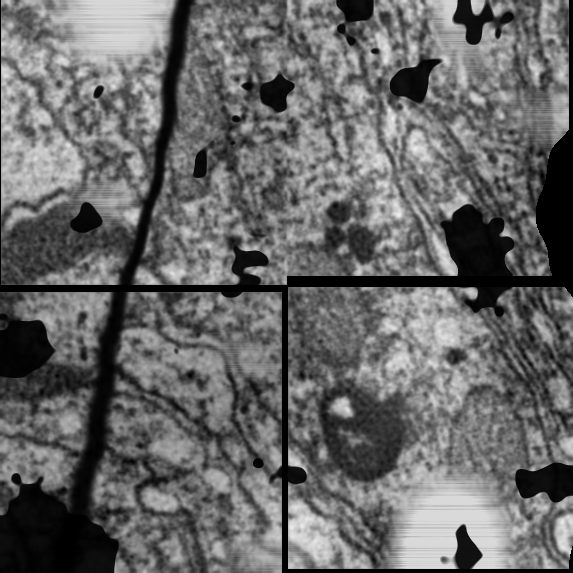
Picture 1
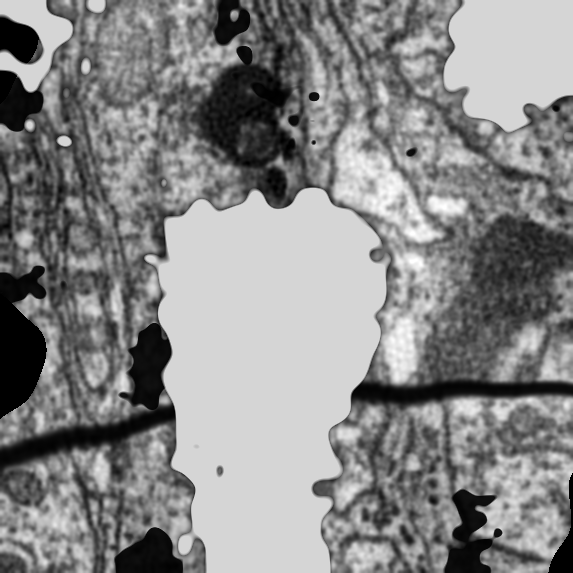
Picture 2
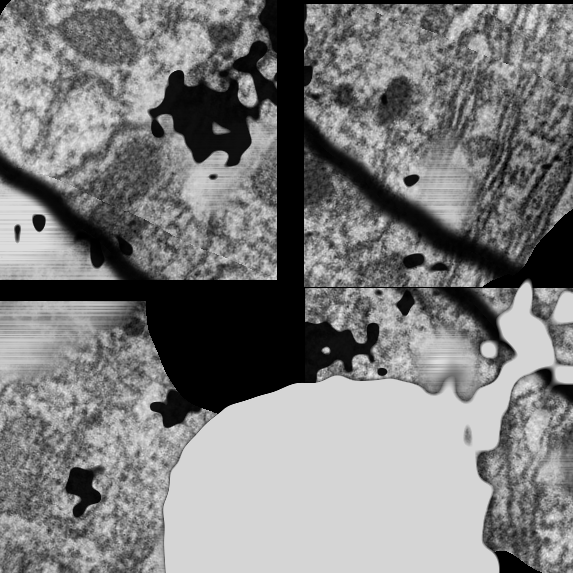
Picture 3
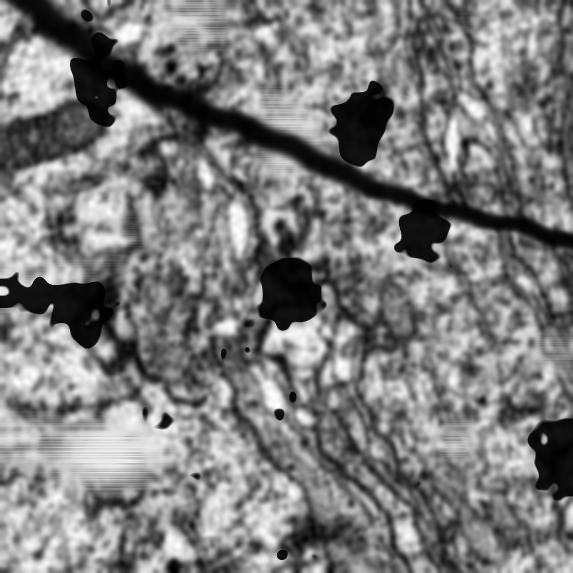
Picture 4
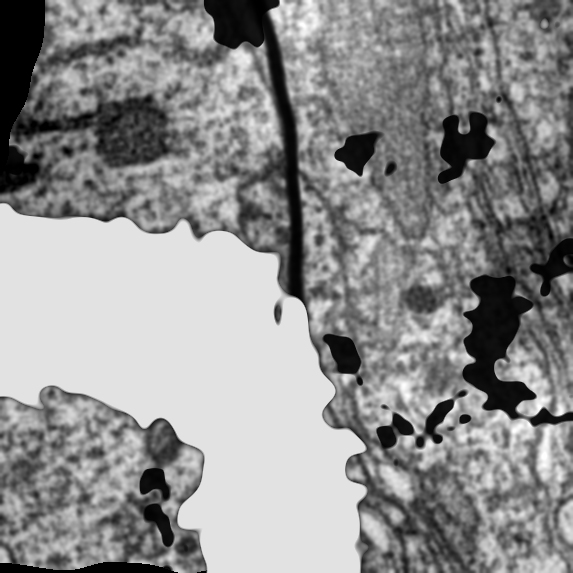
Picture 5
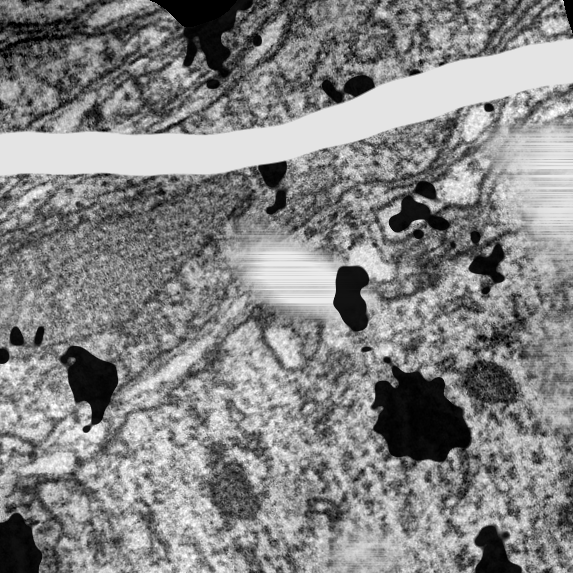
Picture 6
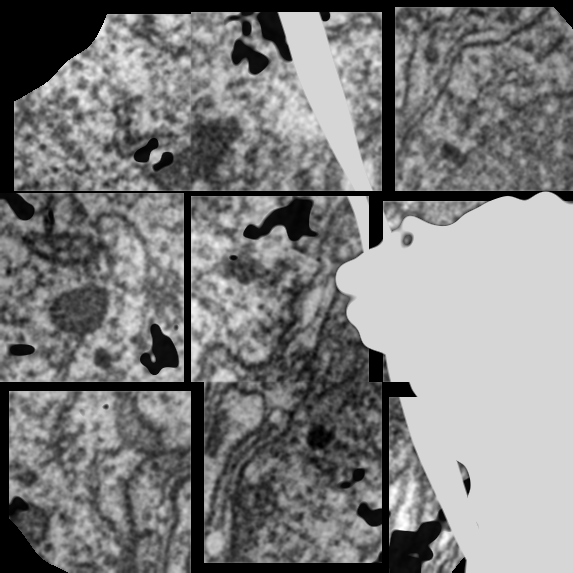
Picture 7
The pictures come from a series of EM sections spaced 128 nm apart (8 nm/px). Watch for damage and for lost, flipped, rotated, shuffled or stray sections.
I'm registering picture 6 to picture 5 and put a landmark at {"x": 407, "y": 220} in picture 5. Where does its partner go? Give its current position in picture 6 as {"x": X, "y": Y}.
{"x": 226, "y": 206}

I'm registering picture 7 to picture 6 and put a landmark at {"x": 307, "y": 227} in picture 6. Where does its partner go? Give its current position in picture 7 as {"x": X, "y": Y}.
{"x": 284, "y": 374}

